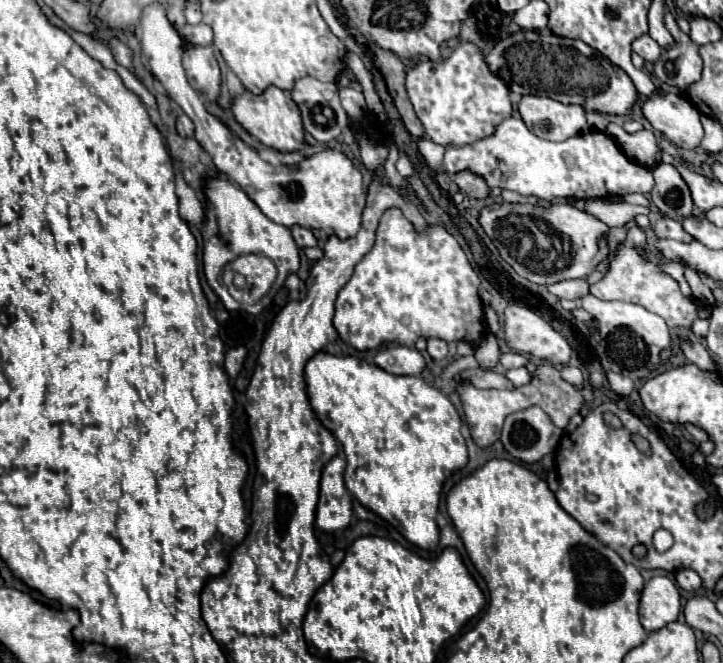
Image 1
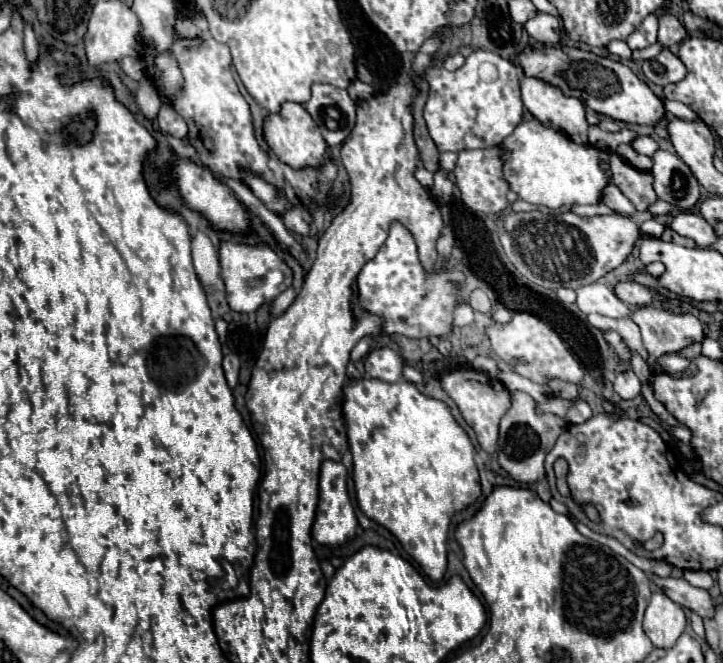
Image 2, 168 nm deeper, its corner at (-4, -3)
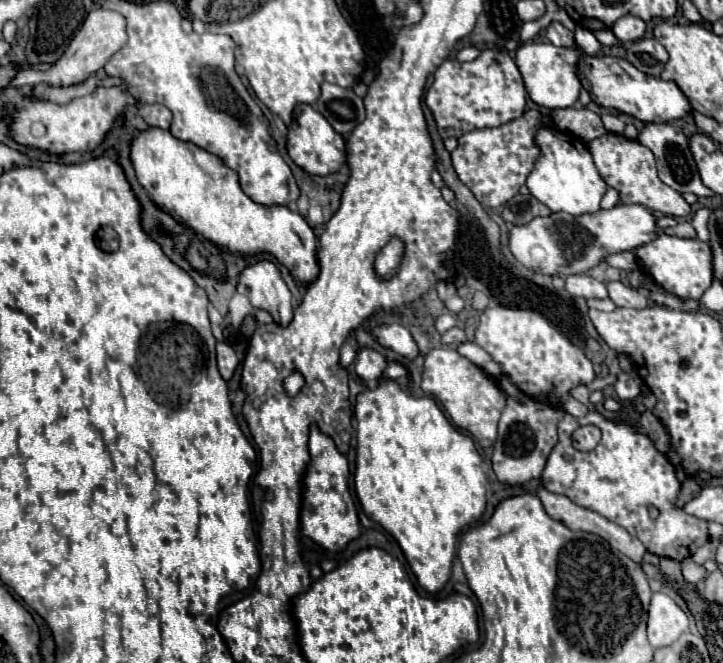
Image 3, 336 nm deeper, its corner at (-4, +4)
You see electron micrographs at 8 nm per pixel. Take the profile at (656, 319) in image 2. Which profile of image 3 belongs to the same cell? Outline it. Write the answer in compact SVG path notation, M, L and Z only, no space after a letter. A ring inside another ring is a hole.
M606 282L606 290L608 290L608 298L616 304L616 306L630 306L630 308L646 308L652 302L638 290L622 284L622 282Z

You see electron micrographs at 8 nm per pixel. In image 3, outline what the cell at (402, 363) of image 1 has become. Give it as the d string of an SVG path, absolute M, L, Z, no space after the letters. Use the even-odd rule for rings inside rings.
M360 348L356 354L356 362L354 362L354 370L360 378L364 380L376 380L380 378L380 374L386 368L386 360L382 354L378 354L372 348Z

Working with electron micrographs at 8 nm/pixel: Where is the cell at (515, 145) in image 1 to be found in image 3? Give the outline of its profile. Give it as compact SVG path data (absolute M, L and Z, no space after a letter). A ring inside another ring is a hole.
M542 126L538 130L536 144L540 148L540 158L536 160L536 166L526 180L530 194L538 198L542 204L546 204L552 212L566 212L572 216L598 212L600 200L606 194L608 186L598 174L588 146L576 136L562 134L548 126Z

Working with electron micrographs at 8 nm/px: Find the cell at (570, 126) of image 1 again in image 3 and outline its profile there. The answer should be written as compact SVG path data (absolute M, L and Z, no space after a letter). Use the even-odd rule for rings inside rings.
M578 26L576 28L576 48L558 48L550 42L530 42L518 48L516 52L516 66L520 68L520 74L524 78L526 90L530 98L544 108L570 108L578 102L578 92L582 88L578 74L576 74L576 64L578 56L582 53L595 54L601 52L601 43L596 40L596 36Z

